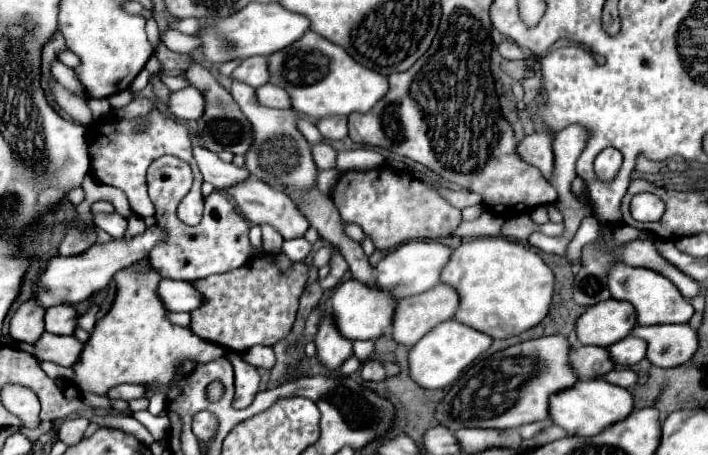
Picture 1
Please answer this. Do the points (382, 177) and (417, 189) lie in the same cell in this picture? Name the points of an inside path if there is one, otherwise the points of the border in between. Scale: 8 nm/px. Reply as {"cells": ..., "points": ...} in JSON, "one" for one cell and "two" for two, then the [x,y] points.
{"cells":"one","points":[[415,191]]}

